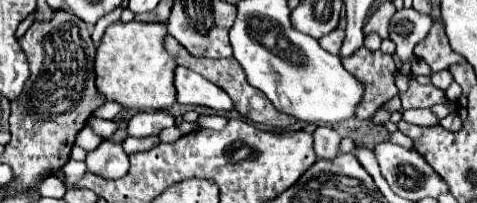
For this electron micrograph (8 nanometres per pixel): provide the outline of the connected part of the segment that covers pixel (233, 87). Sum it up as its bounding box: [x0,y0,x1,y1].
[166,36,258,116]

